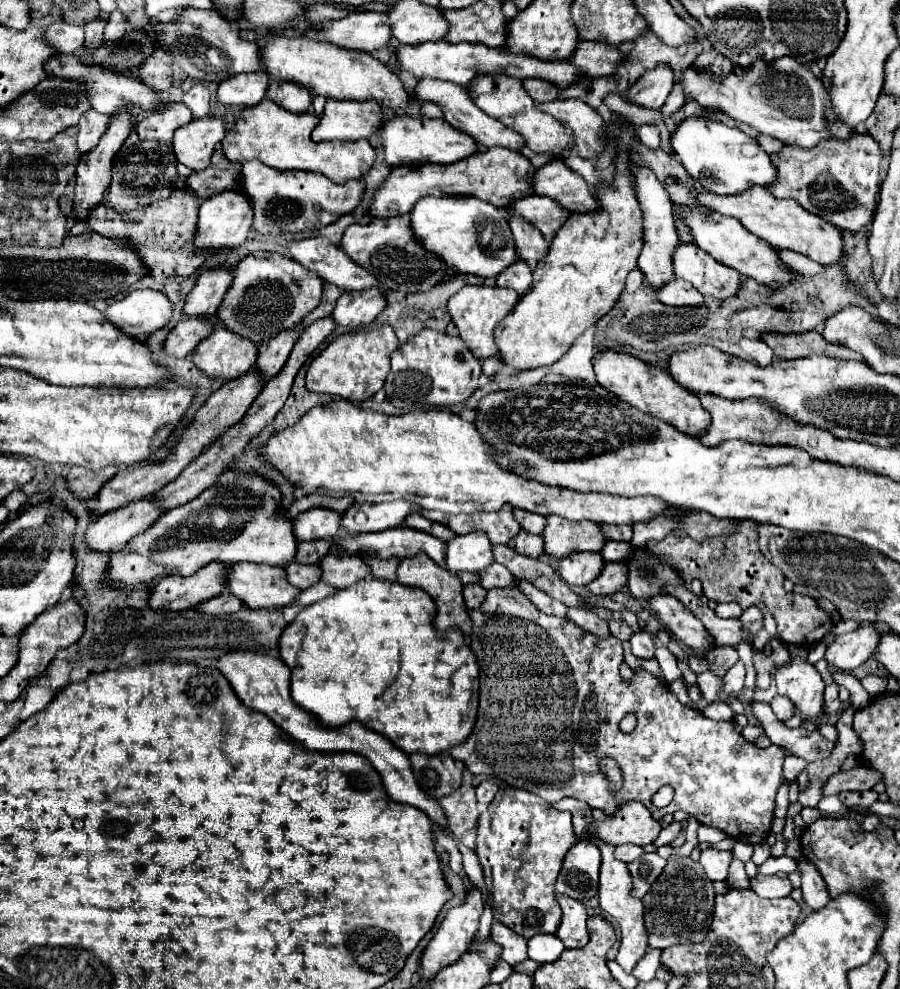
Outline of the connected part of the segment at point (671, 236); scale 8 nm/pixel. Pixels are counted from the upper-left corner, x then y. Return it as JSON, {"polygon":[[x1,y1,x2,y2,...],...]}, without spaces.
{"polygon":[[633,166,633,174,637,178,637,198,639,198,639,206,643,212,643,234,645,234,645,244,643,244,643,252,639,256,637,268,643,274,643,284,659,290,661,286,665,286,667,282,675,278,673,252,679,246,679,238,675,236,675,224,673,224,673,214,671,214,673,204,669,200,667,190,663,188,661,182,657,182,651,170,639,170,637,166]]}

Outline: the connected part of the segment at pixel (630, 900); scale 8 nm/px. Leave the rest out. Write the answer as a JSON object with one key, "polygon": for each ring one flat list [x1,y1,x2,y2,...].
{"polygon":[[591,838,591,842,601,850,603,862,601,862,601,874,599,874,599,904,601,908,613,916,619,922,621,928,621,948,617,954,617,962,625,972,631,972,633,966,647,954,649,946,647,946,647,932,643,930,643,902,639,898,631,896,631,876,627,870,627,864,619,862,613,856,613,846,605,844,599,838]]}

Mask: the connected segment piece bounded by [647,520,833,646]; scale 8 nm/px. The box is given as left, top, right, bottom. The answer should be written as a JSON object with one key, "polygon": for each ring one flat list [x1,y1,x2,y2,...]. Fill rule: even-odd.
{"polygon":[[739,522,739,530,731,536,717,536,709,538,705,542,693,542,691,538,679,540,673,534,667,534,661,542,647,544,655,554,661,554,663,558,669,558,685,576,685,582,689,584,693,578,699,578,703,582,703,594,709,600,717,602,737,602,743,610,753,604,765,604,767,610,775,616,777,622,777,634,779,640,787,644,803,644,811,646,815,640,819,642,823,636,827,636,833,628,833,620,827,616,819,604,809,598,795,592,787,592,783,588,783,572,767,562,763,554,759,554,757,546,757,522]]}

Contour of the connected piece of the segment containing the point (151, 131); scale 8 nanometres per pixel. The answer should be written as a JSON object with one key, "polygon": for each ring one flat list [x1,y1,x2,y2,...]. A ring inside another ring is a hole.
{"polygon":[[171,102,167,110,159,114,151,114,141,120,137,128,123,142,119,154,113,162,113,176,109,194,105,196,107,206,121,212,125,206,131,210,133,206,143,206,145,200,165,200,177,188,177,158,173,152,173,134,177,128,191,122,191,110,181,102]]}

